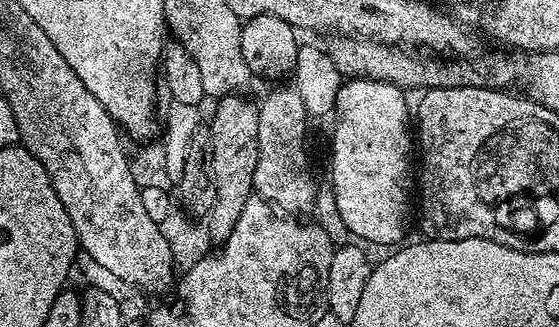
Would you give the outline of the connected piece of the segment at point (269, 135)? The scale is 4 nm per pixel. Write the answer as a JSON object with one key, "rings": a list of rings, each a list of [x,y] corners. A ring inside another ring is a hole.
{"rings":[[[276,89],[273,93],[268,93],[261,99],[260,105],[255,106],[256,111],[256,166],[252,169],[252,189],[255,196],[259,197],[261,201],[274,207],[277,205],[279,212],[284,215],[300,215],[304,208],[312,201],[312,173],[308,170],[308,153],[304,150],[304,136],[308,133],[308,109],[304,106],[304,101],[292,89]]]}

